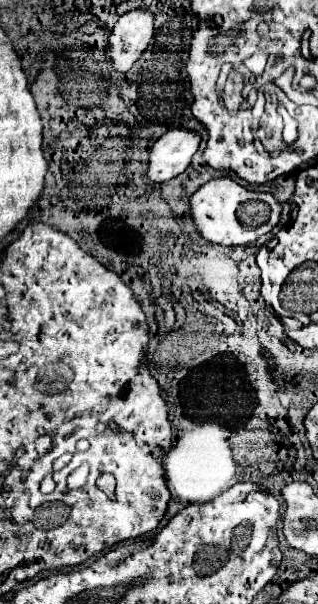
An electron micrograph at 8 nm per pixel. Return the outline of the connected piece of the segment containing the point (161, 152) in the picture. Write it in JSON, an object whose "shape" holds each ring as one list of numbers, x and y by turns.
{"shape":[[169,129,157,139,149,155,147,177,153,183,163,183,191,165,191,157,199,149,201,135,193,129]]}

